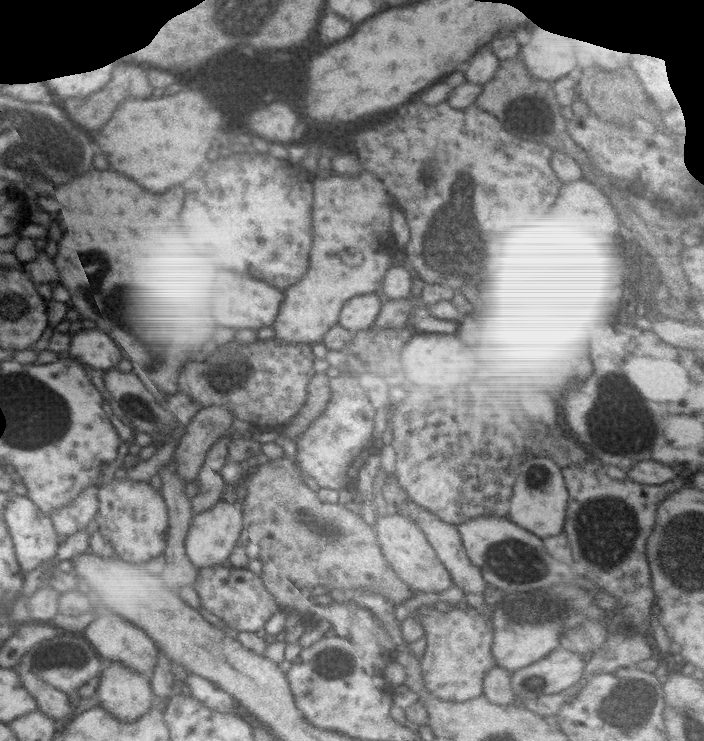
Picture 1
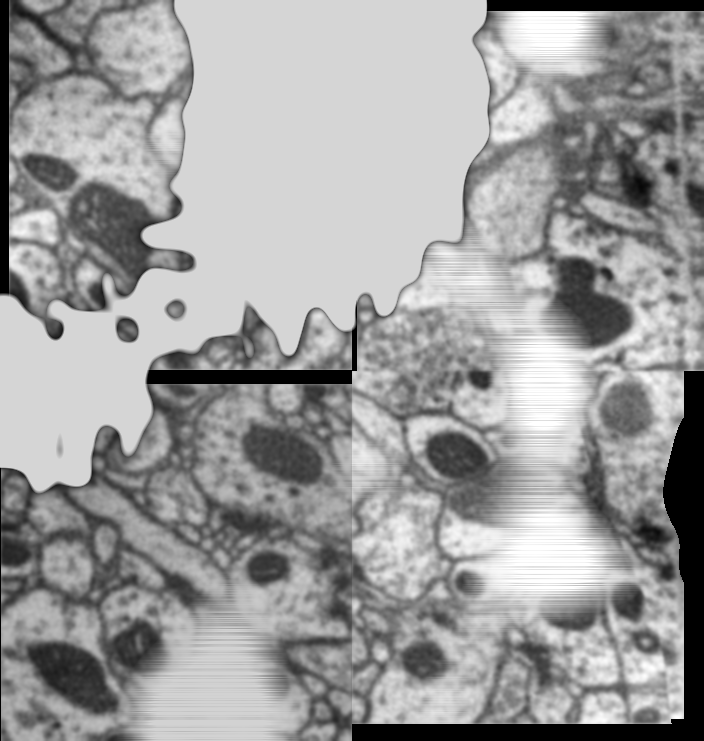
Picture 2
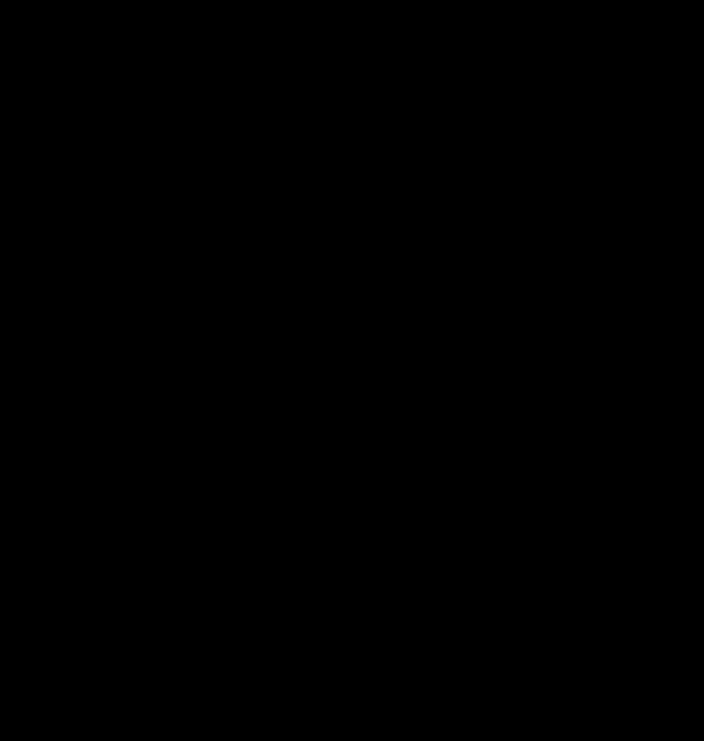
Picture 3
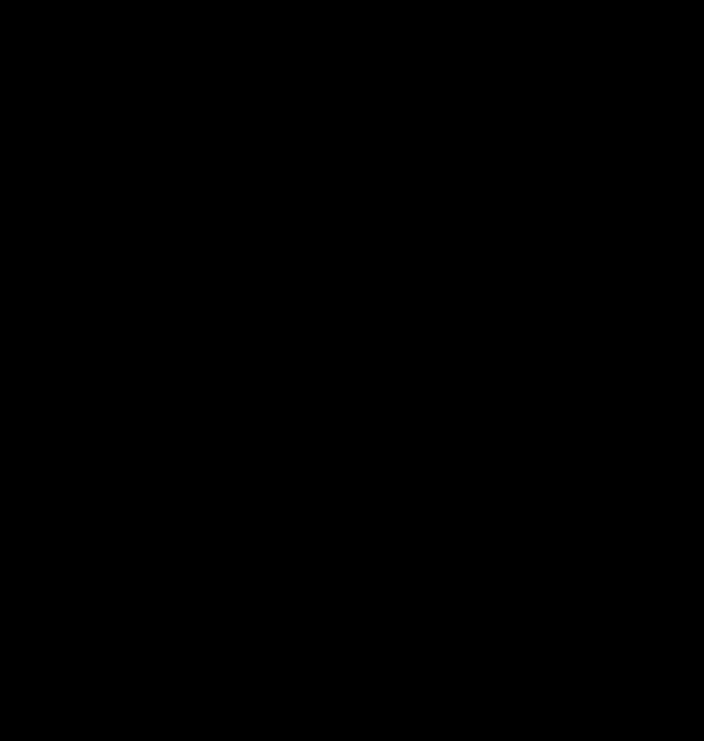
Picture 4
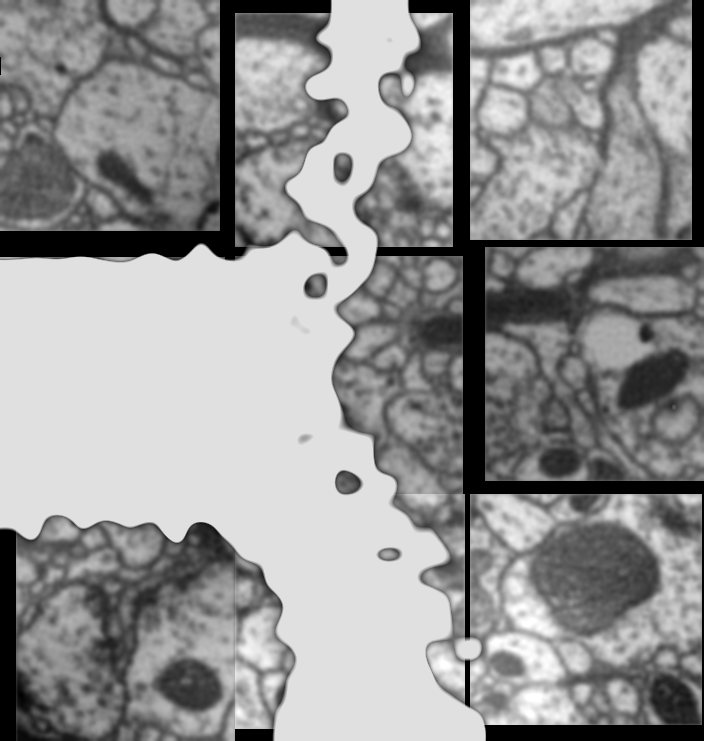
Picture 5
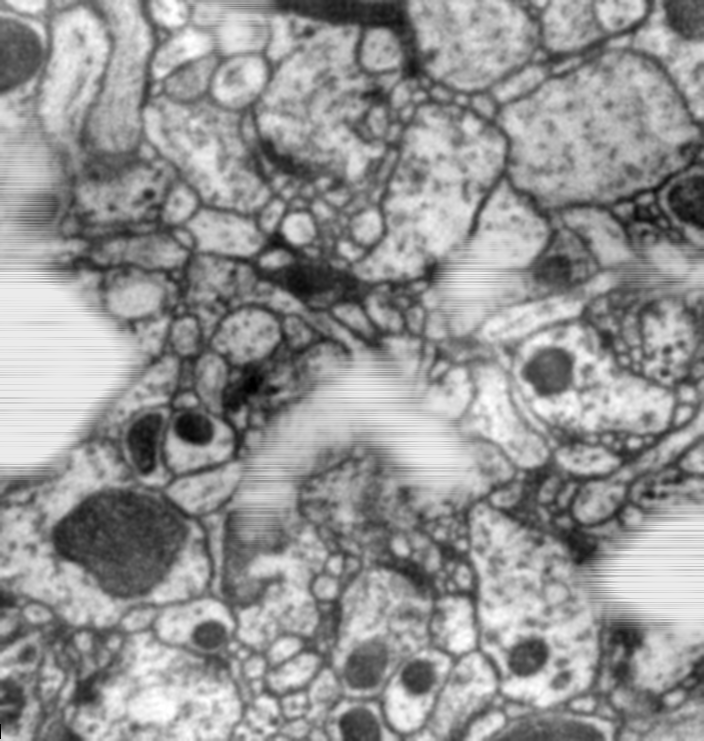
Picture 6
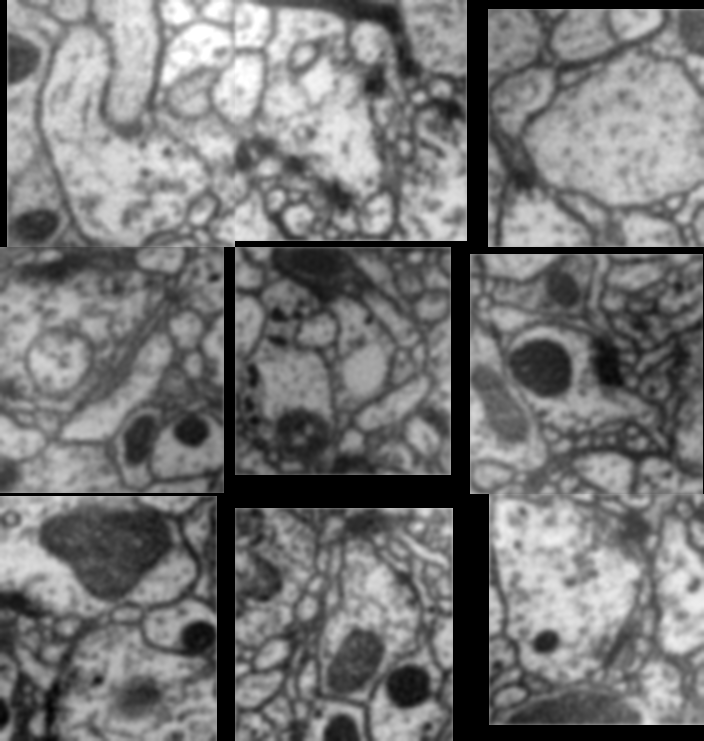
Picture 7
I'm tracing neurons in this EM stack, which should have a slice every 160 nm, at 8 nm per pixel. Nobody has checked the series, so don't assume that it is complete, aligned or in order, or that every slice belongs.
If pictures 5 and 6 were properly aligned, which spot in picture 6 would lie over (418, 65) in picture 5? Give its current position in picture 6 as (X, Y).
(328, 14)

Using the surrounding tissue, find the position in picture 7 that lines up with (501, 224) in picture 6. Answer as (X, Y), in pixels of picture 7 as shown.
(520, 233)

